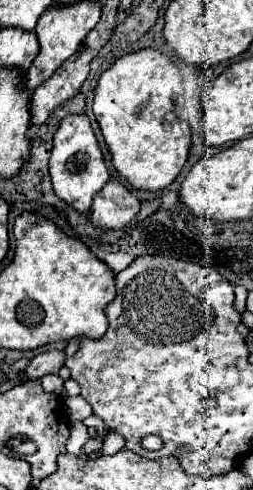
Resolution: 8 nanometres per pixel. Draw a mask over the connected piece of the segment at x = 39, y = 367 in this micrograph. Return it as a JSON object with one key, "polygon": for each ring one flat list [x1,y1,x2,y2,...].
{"polygon":[[48,351,48,353,40,353,34,359,30,359,28,367,24,369,26,379,40,379,46,373,56,373,62,365,64,365,64,351]]}

